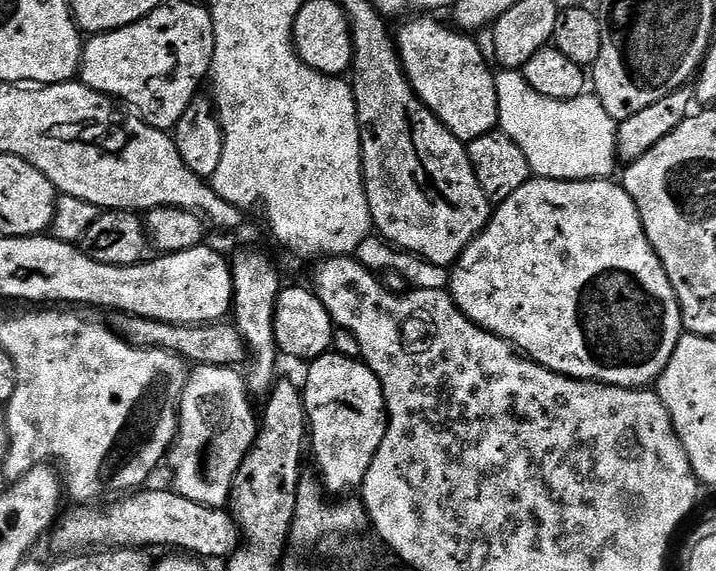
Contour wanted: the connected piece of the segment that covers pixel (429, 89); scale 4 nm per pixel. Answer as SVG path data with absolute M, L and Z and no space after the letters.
M416 14L405 19L395 33L396 51L416 97L465 142L493 131L500 122L500 103L493 69L488 69L480 48L471 35L443 24L432 14Z

